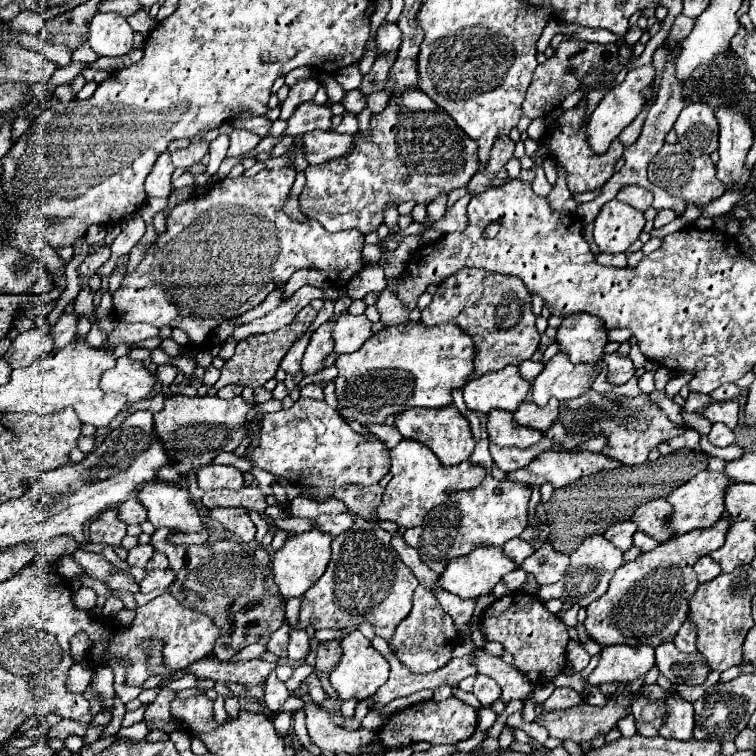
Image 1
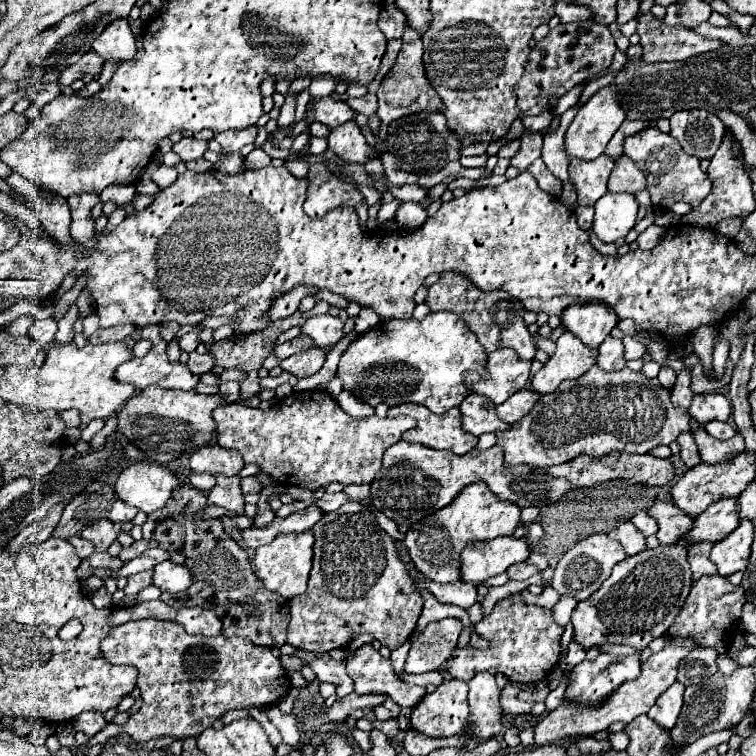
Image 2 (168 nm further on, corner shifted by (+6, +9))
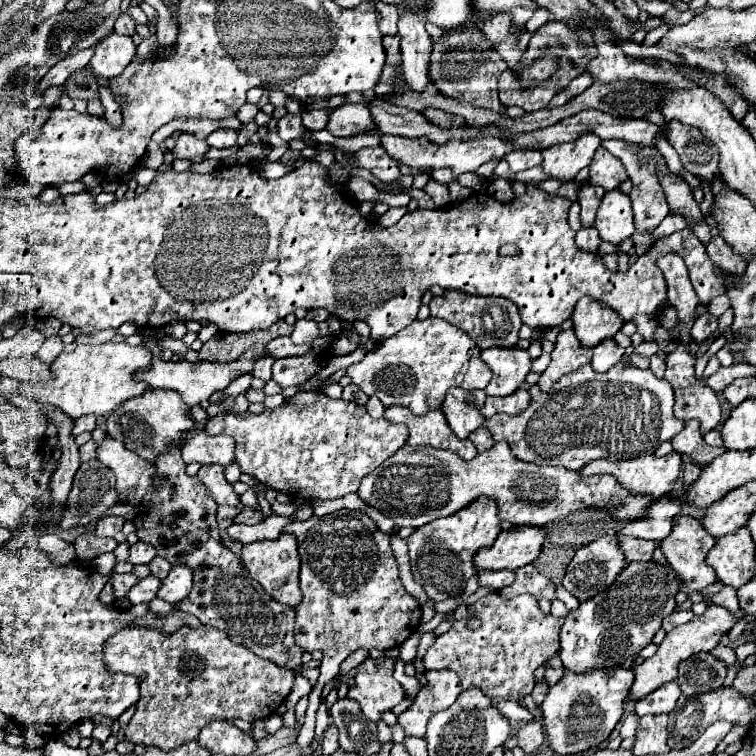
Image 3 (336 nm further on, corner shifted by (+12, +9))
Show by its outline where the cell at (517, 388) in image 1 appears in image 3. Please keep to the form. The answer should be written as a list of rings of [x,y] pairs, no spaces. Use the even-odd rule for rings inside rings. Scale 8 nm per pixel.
[[[490,347],[482,351],[482,361],[492,369],[494,377],[486,387],[488,395],[506,397],[512,395],[526,379],[532,367],[528,351],[518,347]]]

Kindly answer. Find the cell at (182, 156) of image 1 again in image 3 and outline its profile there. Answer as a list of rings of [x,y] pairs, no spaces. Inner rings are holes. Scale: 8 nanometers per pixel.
[[[182,133],[176,139],[176,147],[174,147],[174,159],[190,159],[196,155],[204,155],[208,151],[208,143],[190,135],[190,133]]]

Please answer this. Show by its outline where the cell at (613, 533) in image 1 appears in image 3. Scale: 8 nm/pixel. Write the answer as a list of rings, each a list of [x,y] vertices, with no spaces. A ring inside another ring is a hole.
[[[620,537],[620,547],[626,555],[626,559],[640,561],[640,563],[650,563],[654,557],[654,549],[658,547],[658,541],[644,541],[644,539],[634,539],[634,537]]]

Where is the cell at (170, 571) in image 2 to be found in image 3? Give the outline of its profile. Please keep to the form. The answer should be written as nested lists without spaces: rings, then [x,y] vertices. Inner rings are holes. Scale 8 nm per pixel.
[[[184,565],[172,567],[170,575],[162,581],[162,587],[158,591],[158,597],[176,605],[180,599],[186,599],[192,589],[192,571]]]

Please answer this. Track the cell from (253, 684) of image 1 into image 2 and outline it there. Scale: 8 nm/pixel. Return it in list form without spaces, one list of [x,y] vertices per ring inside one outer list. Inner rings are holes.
[[[140,619],[128,621],[124,625],[114,627],[108,637],[102,641],[102,651],[110,663],[116,665],[132,665],[138,669],[138,687],[144,703],[138,711],[130,715],[130,719],[120,725],[120,729],[130,735],[134,741],[144,743],[150,739],[158,739],[164,735],[172,737],[198,737],[204,729],[208,729],[220,715],[230,709],[246,709],[250,705],[270,705],[278,699],[286,697],[286,689],[290,681],[280,661],[272,655],[268,647],[258,647],[242,637],[202,637],[202,635],[186,635],[182,625],[168,623],[160,619]]]

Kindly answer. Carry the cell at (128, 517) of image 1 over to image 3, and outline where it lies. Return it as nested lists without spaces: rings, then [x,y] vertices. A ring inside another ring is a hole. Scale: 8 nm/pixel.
[[[104,517],[104,519],[100,519],[94,533],[98,537],[114,537],[118,531],[122,531],[122,525],[124,525],[124,519],[120,519],[120,517]]]

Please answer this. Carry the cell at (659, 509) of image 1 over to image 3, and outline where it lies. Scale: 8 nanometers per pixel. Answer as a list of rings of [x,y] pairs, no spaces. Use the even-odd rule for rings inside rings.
[[[678,515],[672,521],[672,533],[662,541],[660,549],[666,555],[670,567],[686,581],[686,585],[694,591],[702,591],[704,587],[716,583],[716,573],[712,567],[706,565],[706,553],[712,549],[712,545],[716,543],[716,539],[712,535],[708,535],[708,531],[702,527],[702,523],[698,519],[686,517],[686,515]]]

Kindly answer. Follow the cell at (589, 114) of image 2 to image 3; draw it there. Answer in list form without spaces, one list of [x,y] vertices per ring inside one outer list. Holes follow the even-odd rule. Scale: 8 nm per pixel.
[[[582,135],[574,143],[560,143],[542,151],[544,163],[542,171],[562,183],[574,181],[576,175],[592,163],[594,151],[598,149],[600,139],[596,135]]]

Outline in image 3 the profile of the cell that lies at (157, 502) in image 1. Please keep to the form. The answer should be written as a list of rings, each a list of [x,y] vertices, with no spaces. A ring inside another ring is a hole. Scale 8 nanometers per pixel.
[[[104,437],[100,443],[96,443],[96,459],[114,471],[118,493],[130,497],[130,501],[122,503],[140,505],[142,497],[152,491],[154,463],[128,451],[124,443]]]

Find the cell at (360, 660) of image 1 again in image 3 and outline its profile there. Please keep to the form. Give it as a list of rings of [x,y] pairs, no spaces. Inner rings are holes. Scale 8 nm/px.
[[[366,659],[358,667],[354,687],[348,691],[348,697],[354,699],[360,705],[362,713],[374,723],[382,719],[382,713],[392,711],[406,697],[406,691],[392,677],[392,673],[394,659]]]

